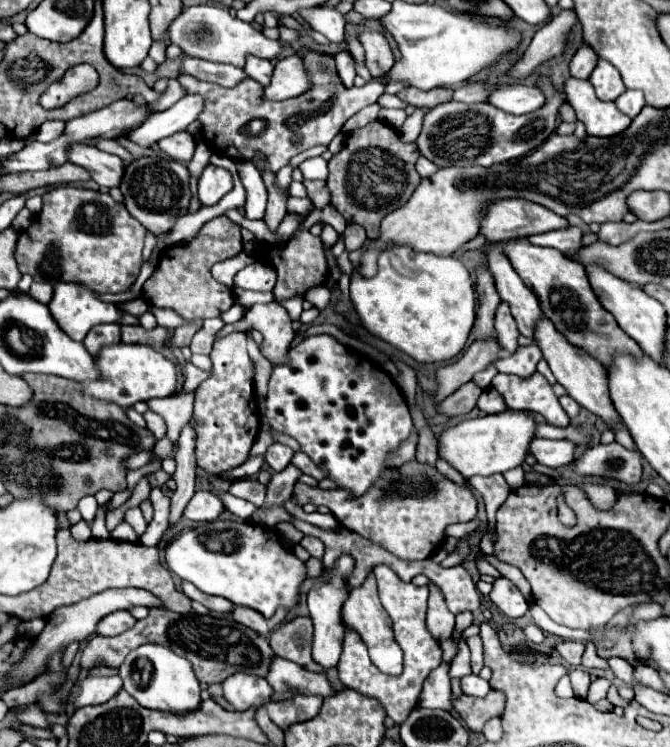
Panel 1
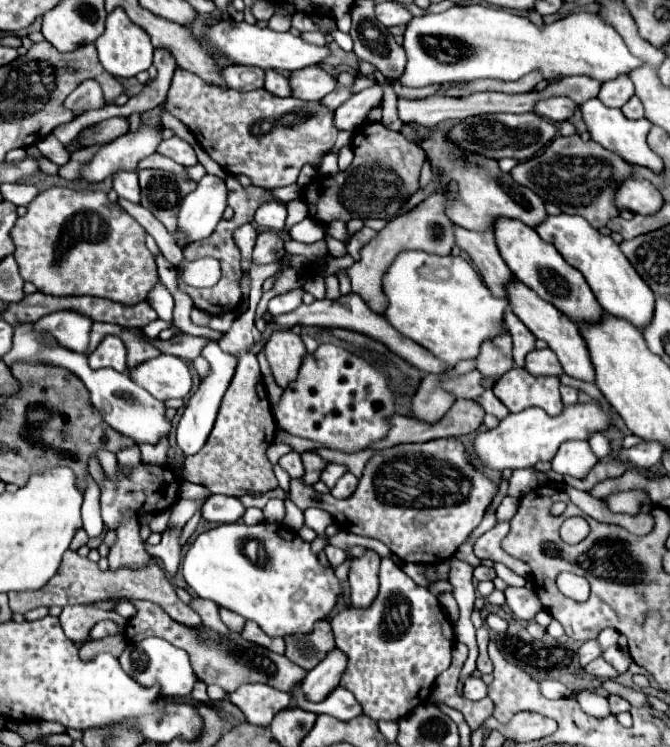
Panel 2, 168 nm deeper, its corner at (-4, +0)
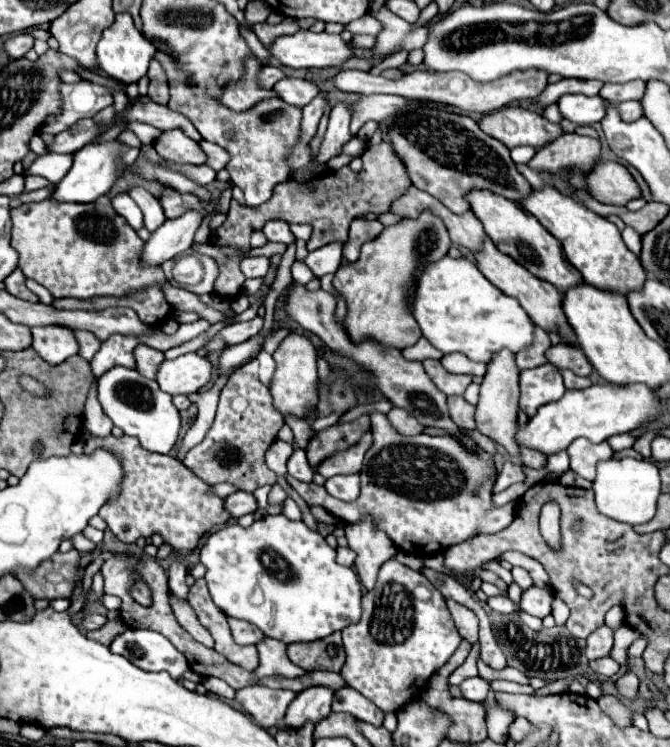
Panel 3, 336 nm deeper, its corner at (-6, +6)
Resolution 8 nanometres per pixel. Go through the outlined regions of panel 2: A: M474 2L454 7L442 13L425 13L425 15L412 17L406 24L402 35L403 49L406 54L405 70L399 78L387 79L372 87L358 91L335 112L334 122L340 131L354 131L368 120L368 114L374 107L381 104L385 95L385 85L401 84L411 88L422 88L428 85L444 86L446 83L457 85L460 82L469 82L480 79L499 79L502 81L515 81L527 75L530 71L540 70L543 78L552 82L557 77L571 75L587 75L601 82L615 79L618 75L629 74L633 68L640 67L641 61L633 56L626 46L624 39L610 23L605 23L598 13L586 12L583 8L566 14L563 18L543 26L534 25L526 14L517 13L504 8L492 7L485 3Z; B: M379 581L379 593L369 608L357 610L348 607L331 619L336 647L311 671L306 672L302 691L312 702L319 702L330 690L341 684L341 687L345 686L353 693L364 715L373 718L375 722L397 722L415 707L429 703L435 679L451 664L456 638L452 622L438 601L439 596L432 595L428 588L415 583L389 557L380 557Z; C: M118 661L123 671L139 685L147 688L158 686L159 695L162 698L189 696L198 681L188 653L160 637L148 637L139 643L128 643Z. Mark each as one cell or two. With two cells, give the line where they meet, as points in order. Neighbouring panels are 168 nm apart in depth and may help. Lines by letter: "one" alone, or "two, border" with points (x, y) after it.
A: one
B: two, border (336, 647), (340, 648), (347, 658), (346, 666), (339, 679), (340, 683)
C: one

